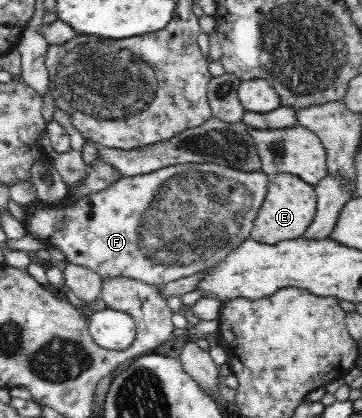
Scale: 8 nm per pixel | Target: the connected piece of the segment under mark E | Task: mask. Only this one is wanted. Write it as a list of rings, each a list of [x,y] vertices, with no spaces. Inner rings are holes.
[[[289,173],[270,175],[267,194],[254,222],[250,238],[259,243],[275,245],[279,241],[304,235],[316,215],[317,193],[315,187]]]

